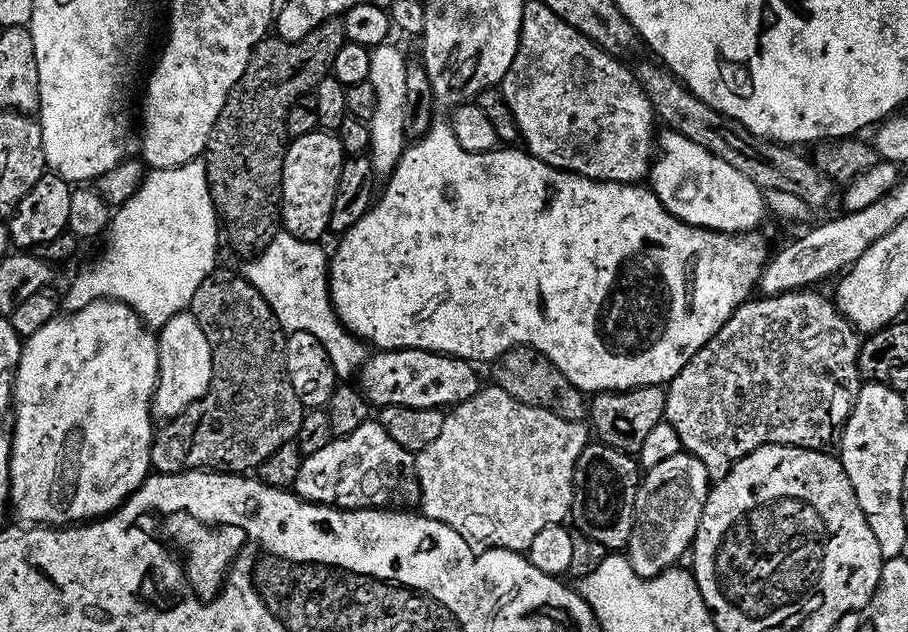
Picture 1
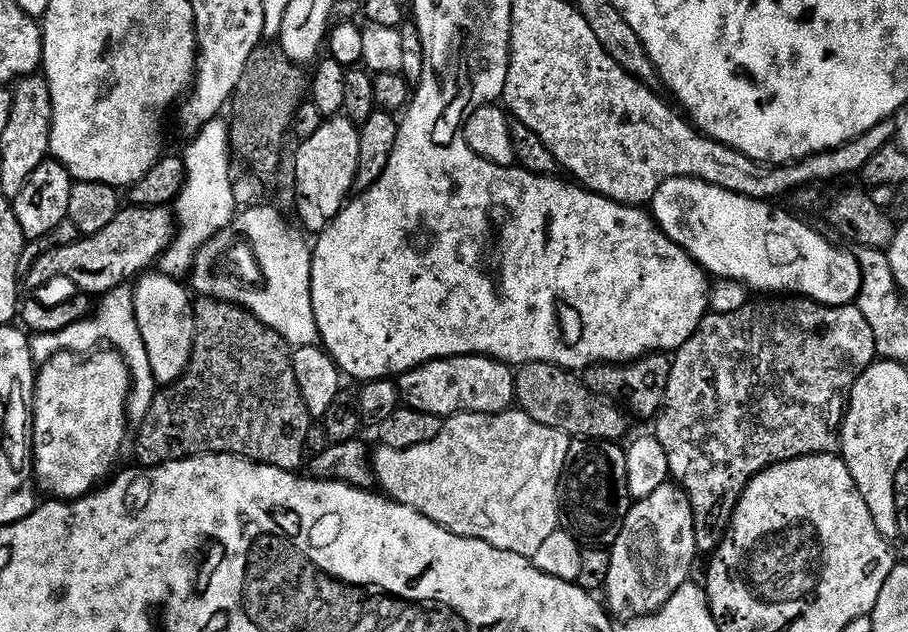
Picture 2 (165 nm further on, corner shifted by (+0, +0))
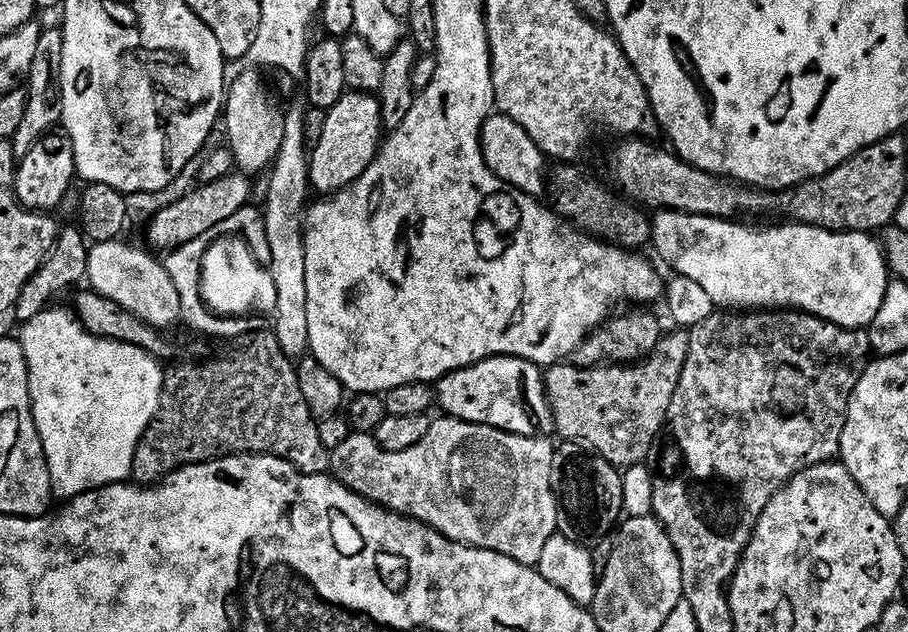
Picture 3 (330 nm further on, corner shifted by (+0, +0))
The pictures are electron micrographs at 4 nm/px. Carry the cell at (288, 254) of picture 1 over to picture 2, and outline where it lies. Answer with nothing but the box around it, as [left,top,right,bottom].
[190,204,320,348]

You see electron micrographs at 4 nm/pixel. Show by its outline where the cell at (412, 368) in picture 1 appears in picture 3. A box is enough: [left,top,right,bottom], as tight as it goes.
[434,356,556,438]

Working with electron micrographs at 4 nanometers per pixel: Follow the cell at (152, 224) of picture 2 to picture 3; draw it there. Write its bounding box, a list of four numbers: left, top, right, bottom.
[148,174,252,250]

